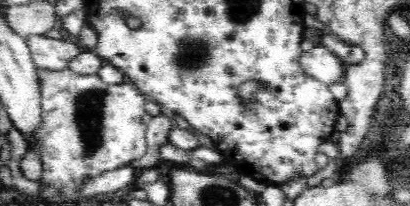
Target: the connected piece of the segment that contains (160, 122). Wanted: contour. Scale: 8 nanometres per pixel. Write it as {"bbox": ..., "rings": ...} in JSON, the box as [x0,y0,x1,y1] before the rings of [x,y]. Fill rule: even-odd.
{"bbox":[131,112,172,169],"rings":[[[164,112],[158,116],[153,116],[147,124],[145,132],[146,150],[144,156],[131,165],[145,169],[161,161],[160,152],[162,152],[164,146],[171,143],[170,132],[172,132],[172,129],[170,114]]]}

